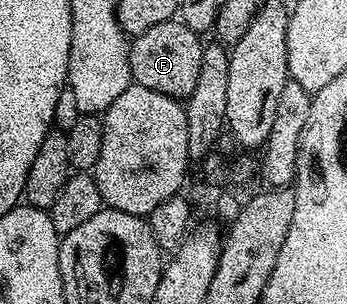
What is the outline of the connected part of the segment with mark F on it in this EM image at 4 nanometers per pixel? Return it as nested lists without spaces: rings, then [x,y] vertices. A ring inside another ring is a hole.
[[[181,19],[160,22],[152,30],[130,40],[130,78],[148,90],[168,94],[173,100],[185,101],[196,90],[196,78],[200,78],[204,40],[199,33],[188,30]]]

